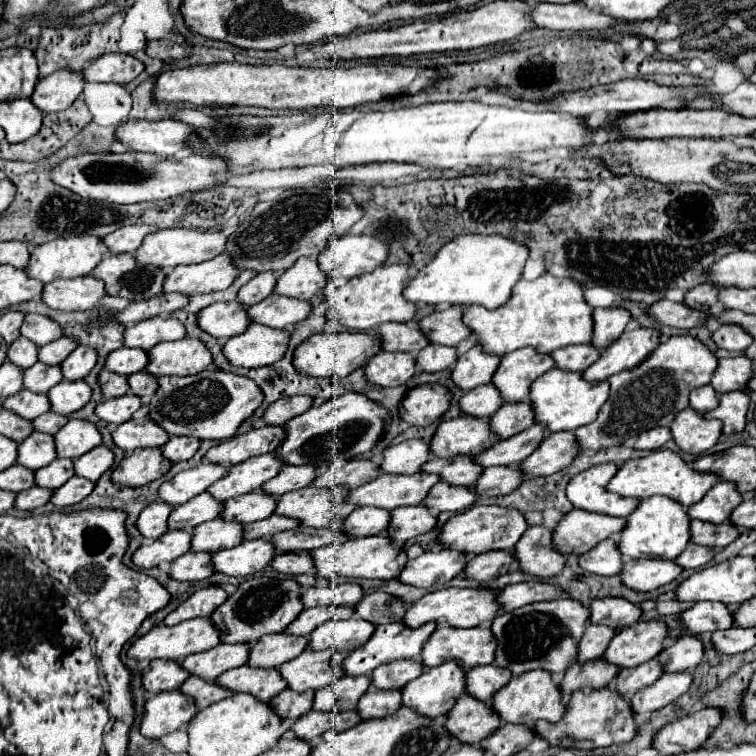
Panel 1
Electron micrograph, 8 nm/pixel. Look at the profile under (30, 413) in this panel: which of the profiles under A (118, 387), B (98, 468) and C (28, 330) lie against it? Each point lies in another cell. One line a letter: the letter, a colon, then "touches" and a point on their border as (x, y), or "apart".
A: apart
B: apart
C: apart

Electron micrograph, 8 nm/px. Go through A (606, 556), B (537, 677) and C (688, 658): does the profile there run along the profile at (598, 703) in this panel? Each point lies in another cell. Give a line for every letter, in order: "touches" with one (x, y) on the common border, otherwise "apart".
A: apart
B: touches (549, 721)
C: apart

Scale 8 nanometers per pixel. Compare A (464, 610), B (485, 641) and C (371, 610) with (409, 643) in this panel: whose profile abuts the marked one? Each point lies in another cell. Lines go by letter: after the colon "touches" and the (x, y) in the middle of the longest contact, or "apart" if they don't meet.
A: touches (416, 627)
B: touches (425, 641)
C: touches (388, 623)

